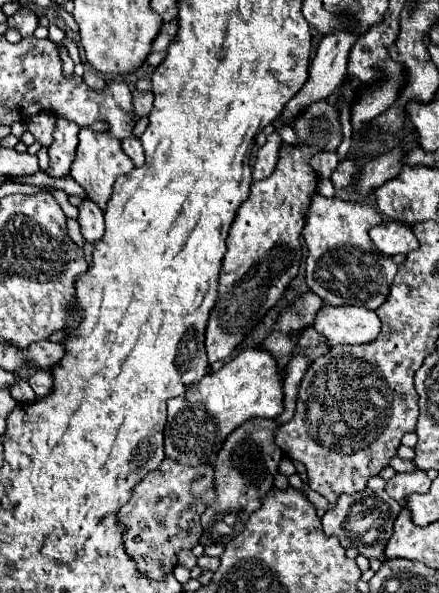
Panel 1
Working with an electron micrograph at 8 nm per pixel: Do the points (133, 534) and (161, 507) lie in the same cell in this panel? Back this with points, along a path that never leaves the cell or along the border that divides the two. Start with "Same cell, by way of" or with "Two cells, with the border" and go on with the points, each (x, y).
Same cell, by way of (133, 521)

